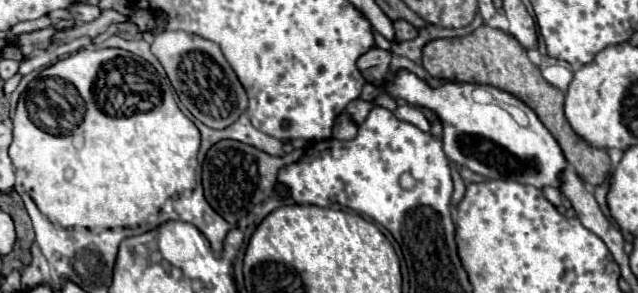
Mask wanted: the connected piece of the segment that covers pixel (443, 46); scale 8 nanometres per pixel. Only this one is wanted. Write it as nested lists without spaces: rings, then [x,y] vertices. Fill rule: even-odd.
[[[481,25],[465,37],[433,39],[423,47],[423,67],[431,77],[437,77],[437,79],[493,85],[497,89],[509,91],[511,95],[525,101],[537,113],[537,117],[553,133],[553,137],[557,139],[557,143],[561,145],[563,153],[565,153],[565,159],[575,167],[575,171],[581,179],[585,179],[589,185],[595,187],[609,173],[611,161],[609,161],[607,151],[587,145],[581,137],[577,137],[577,133],[573,133],[573,129],[563,113],[565,95],[543,79],[541,71],[529,61],[527,51],[513,35],[509,35],[501,29],[493,29],[489,25]]]

